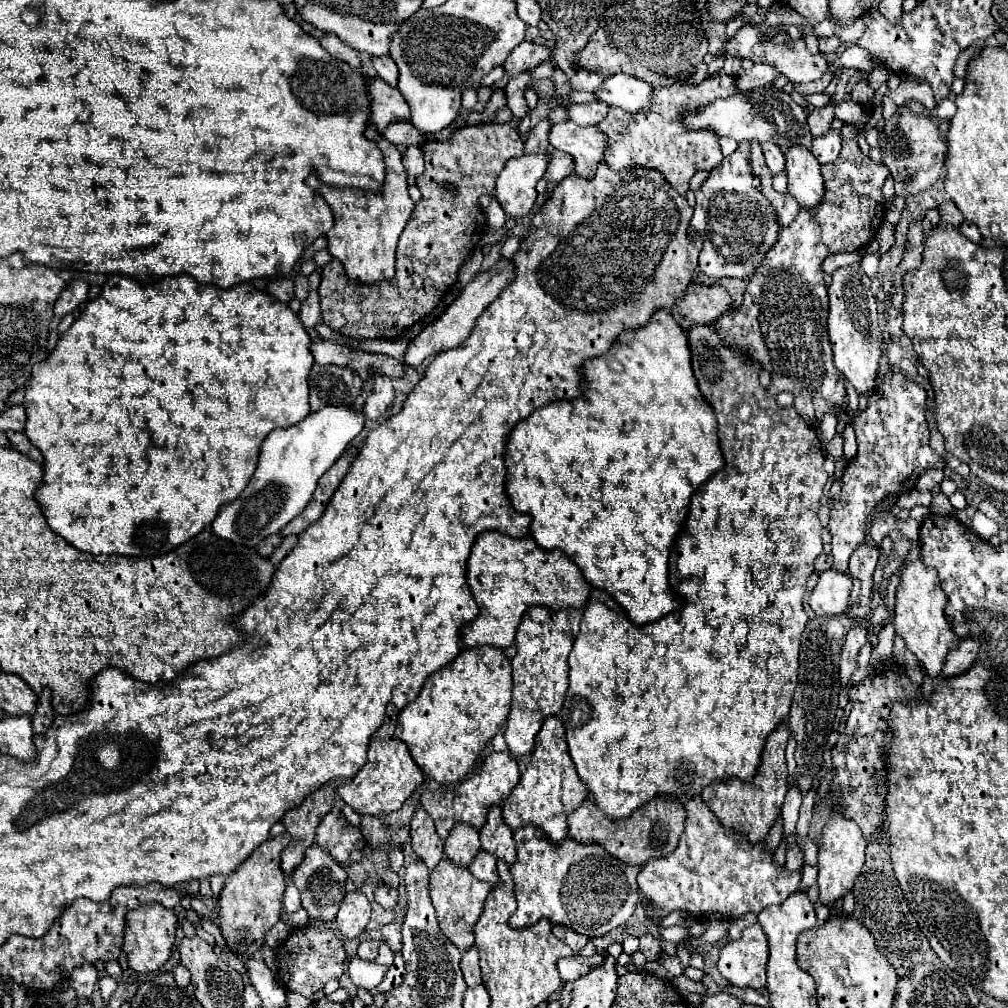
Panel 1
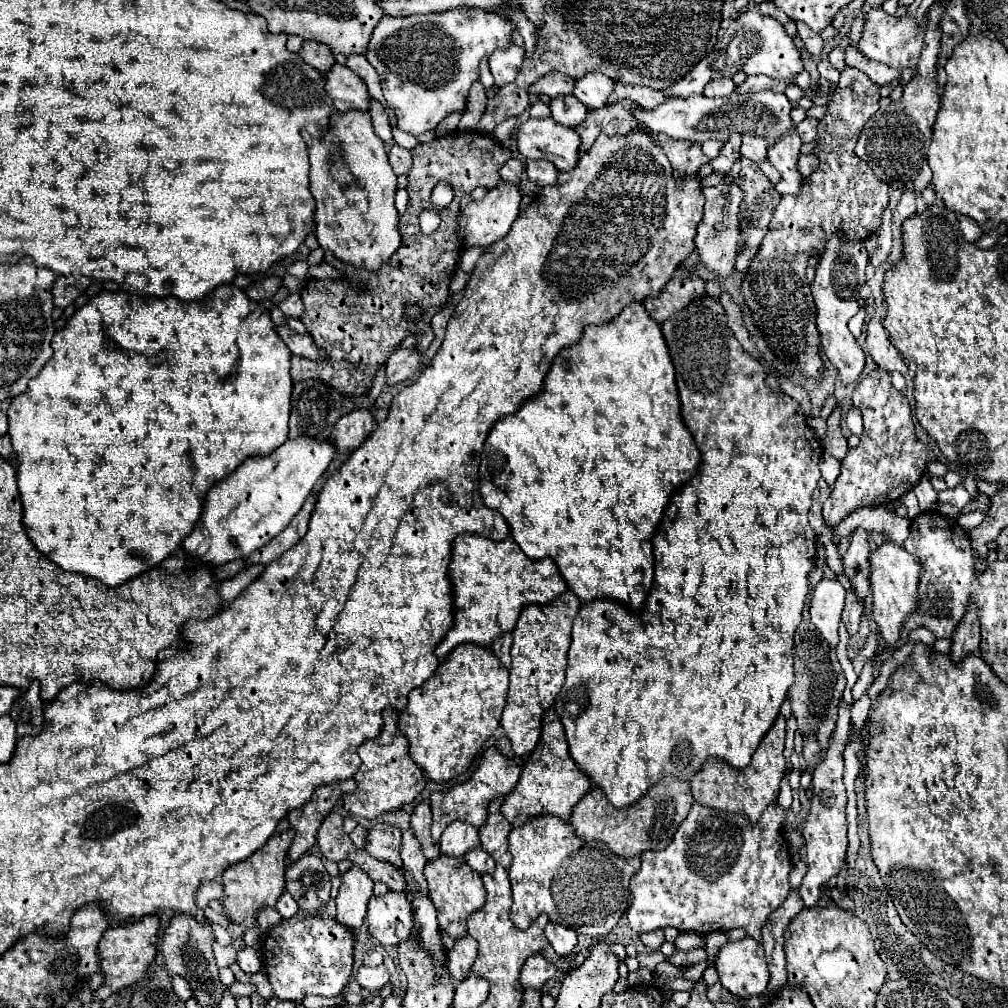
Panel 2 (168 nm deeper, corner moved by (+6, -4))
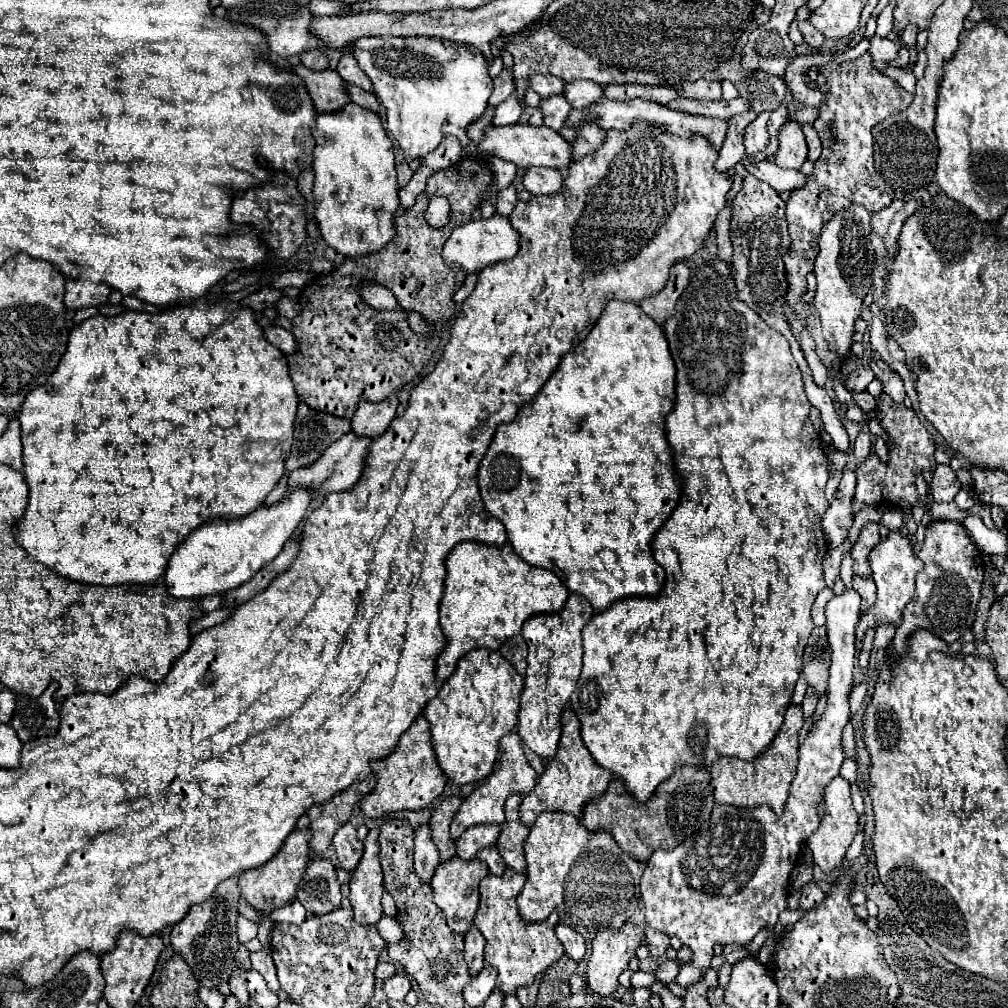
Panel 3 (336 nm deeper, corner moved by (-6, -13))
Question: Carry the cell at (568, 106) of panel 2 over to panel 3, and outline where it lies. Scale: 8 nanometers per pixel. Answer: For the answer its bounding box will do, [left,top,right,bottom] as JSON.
[539,96,573,132]

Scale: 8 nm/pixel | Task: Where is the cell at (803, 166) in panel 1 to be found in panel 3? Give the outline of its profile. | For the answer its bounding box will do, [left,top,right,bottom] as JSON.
[775,122,807,168]

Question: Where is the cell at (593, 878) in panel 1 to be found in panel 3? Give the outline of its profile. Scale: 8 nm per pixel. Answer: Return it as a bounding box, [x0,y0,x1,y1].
[517,812,645,942]

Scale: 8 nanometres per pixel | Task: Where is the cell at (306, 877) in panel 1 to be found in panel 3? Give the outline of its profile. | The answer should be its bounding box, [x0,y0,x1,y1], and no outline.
[297,858,341,916]

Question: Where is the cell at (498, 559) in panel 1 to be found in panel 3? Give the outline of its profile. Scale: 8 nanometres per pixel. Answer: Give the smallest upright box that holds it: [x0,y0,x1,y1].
[437,540,569,680]

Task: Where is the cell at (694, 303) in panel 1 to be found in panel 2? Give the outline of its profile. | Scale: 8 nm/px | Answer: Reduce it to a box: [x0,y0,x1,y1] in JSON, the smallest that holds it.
[643,267,705,323]

